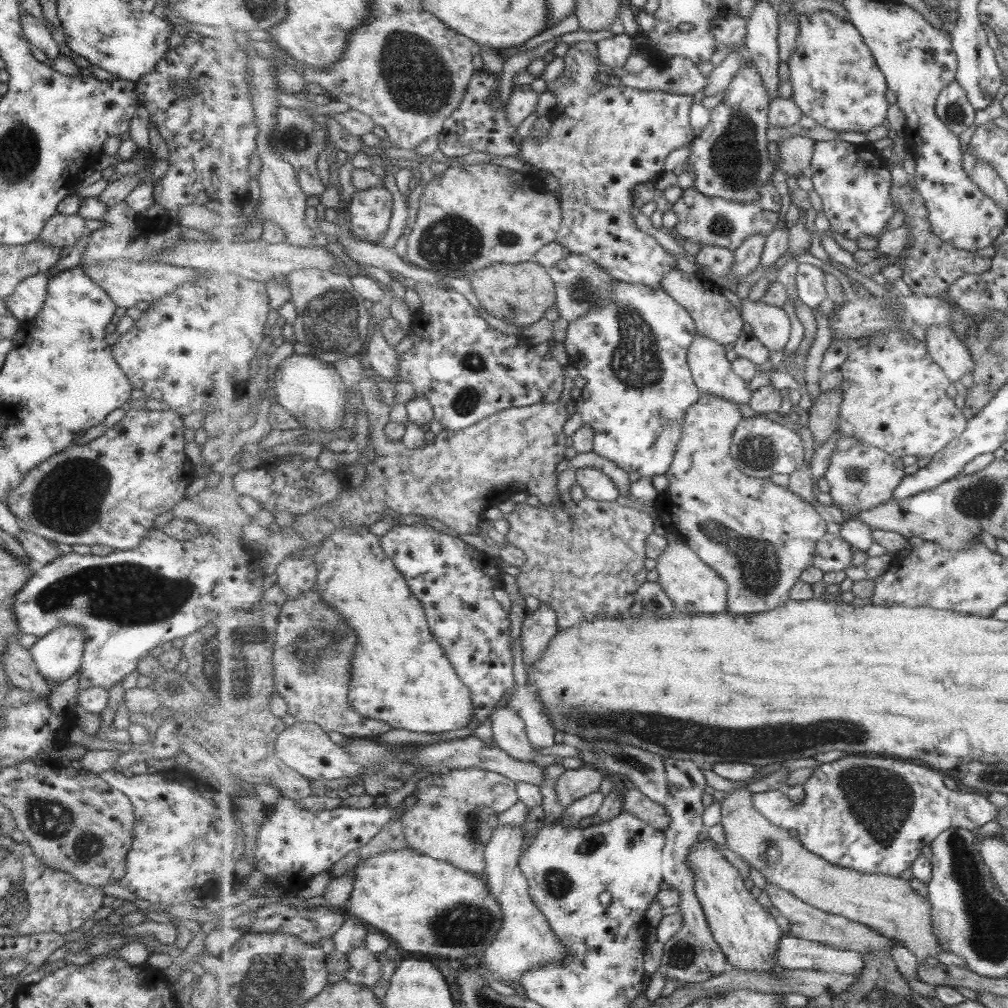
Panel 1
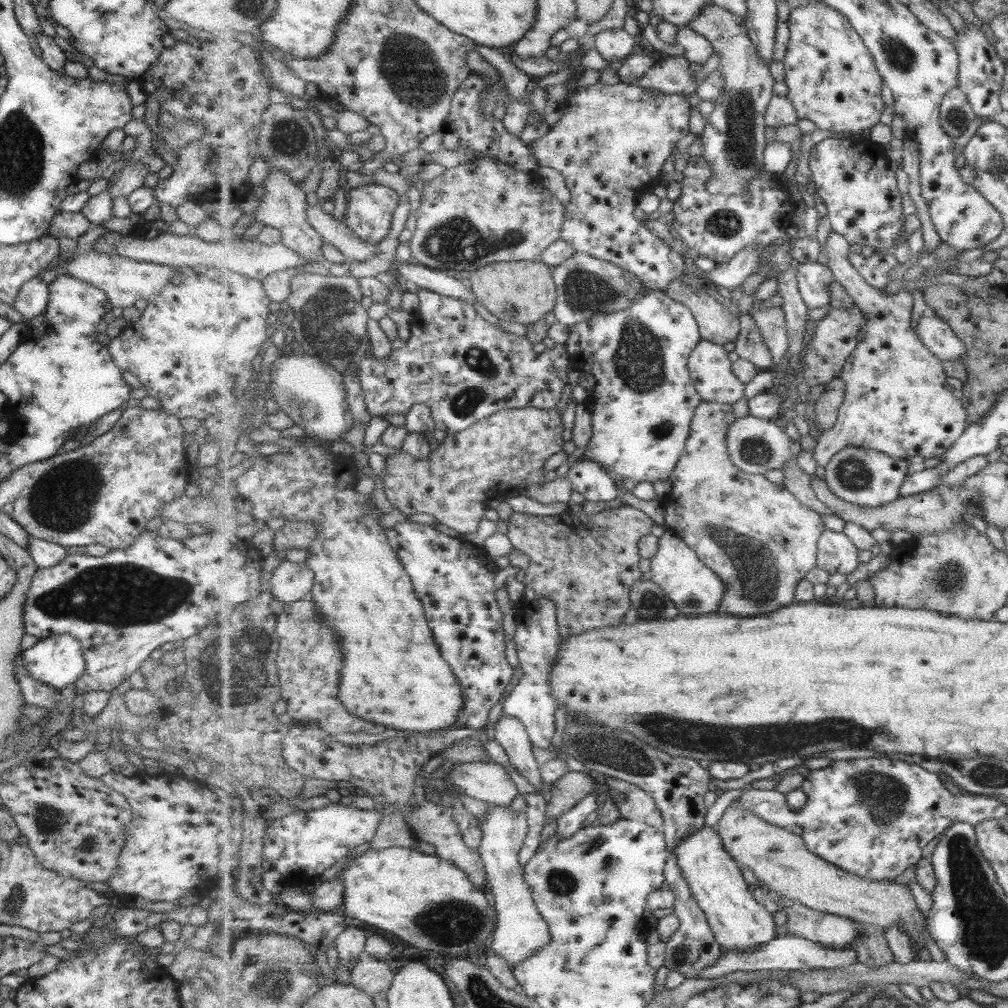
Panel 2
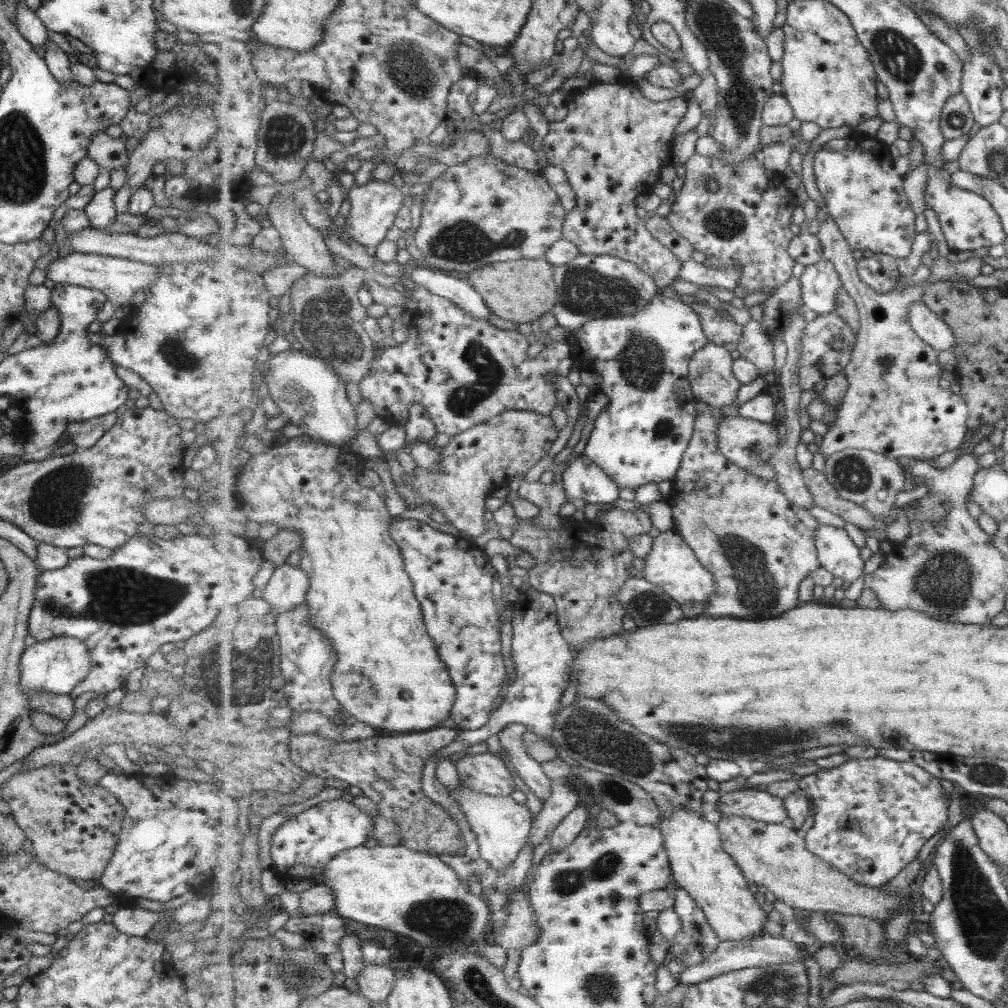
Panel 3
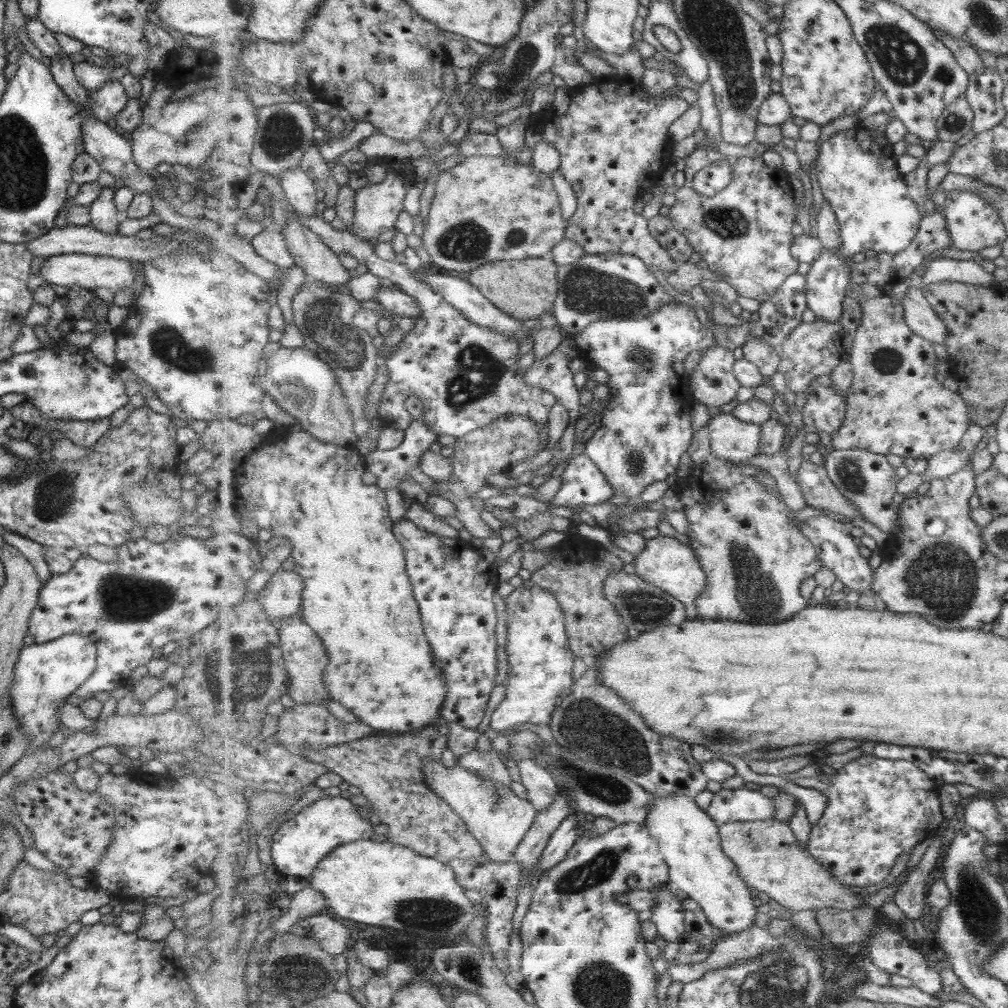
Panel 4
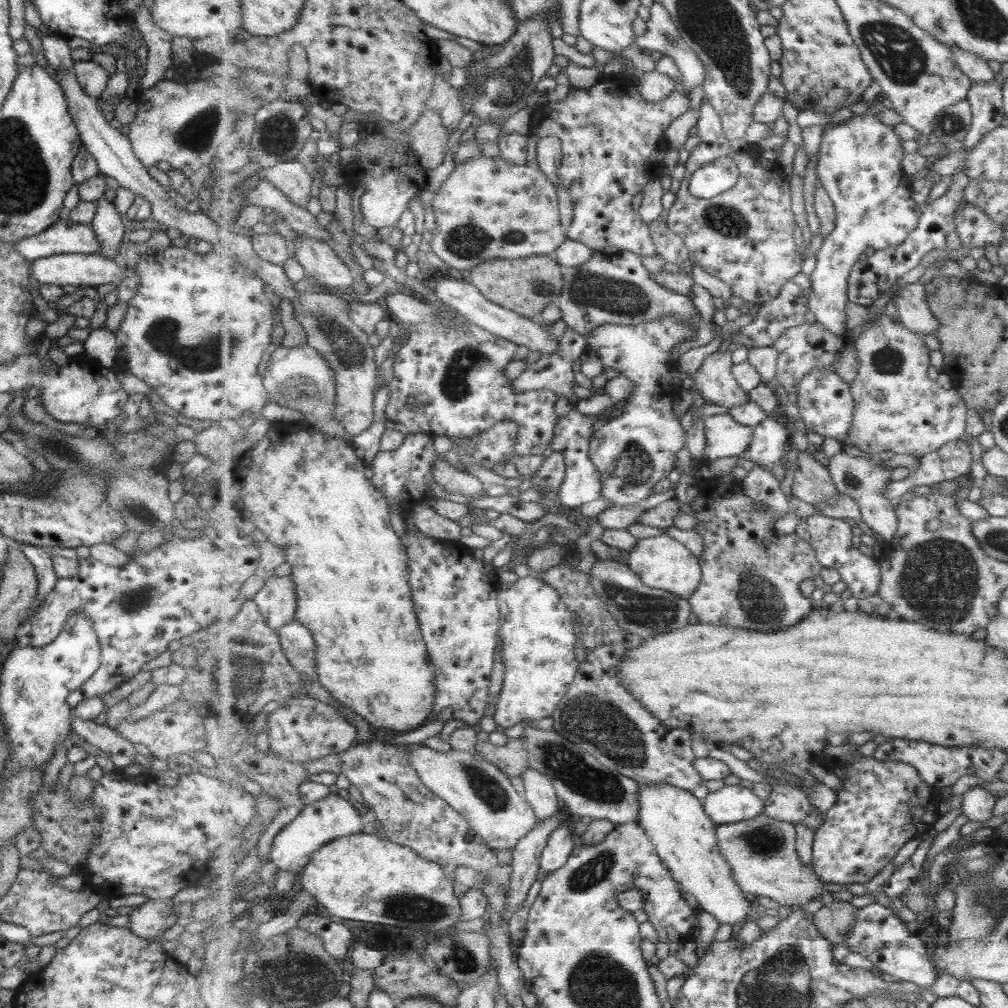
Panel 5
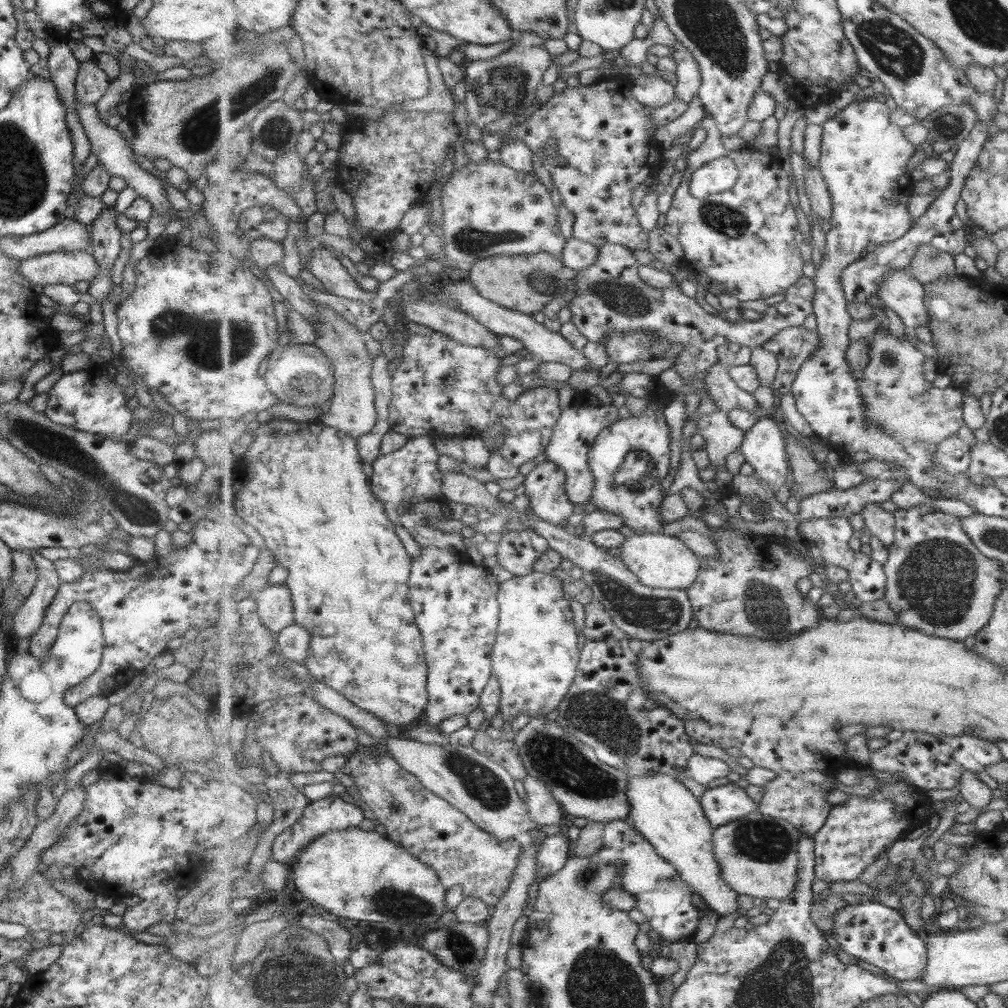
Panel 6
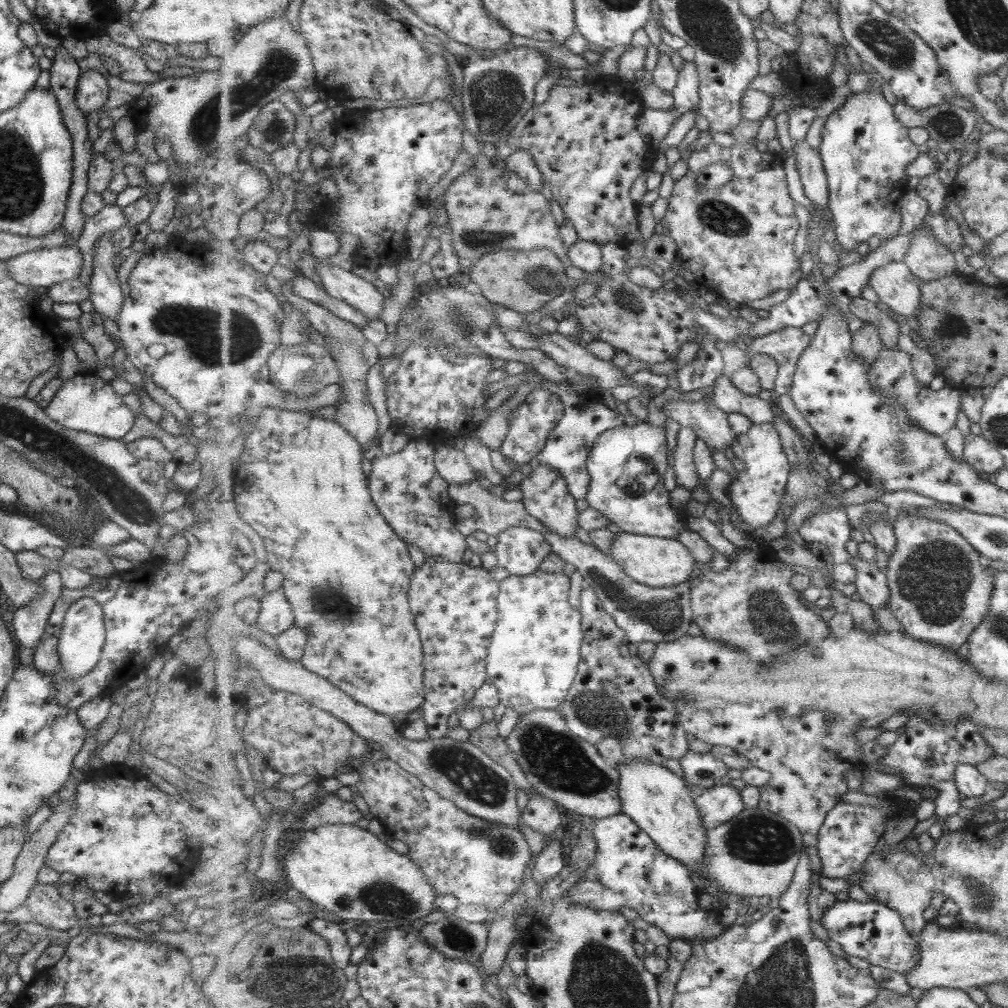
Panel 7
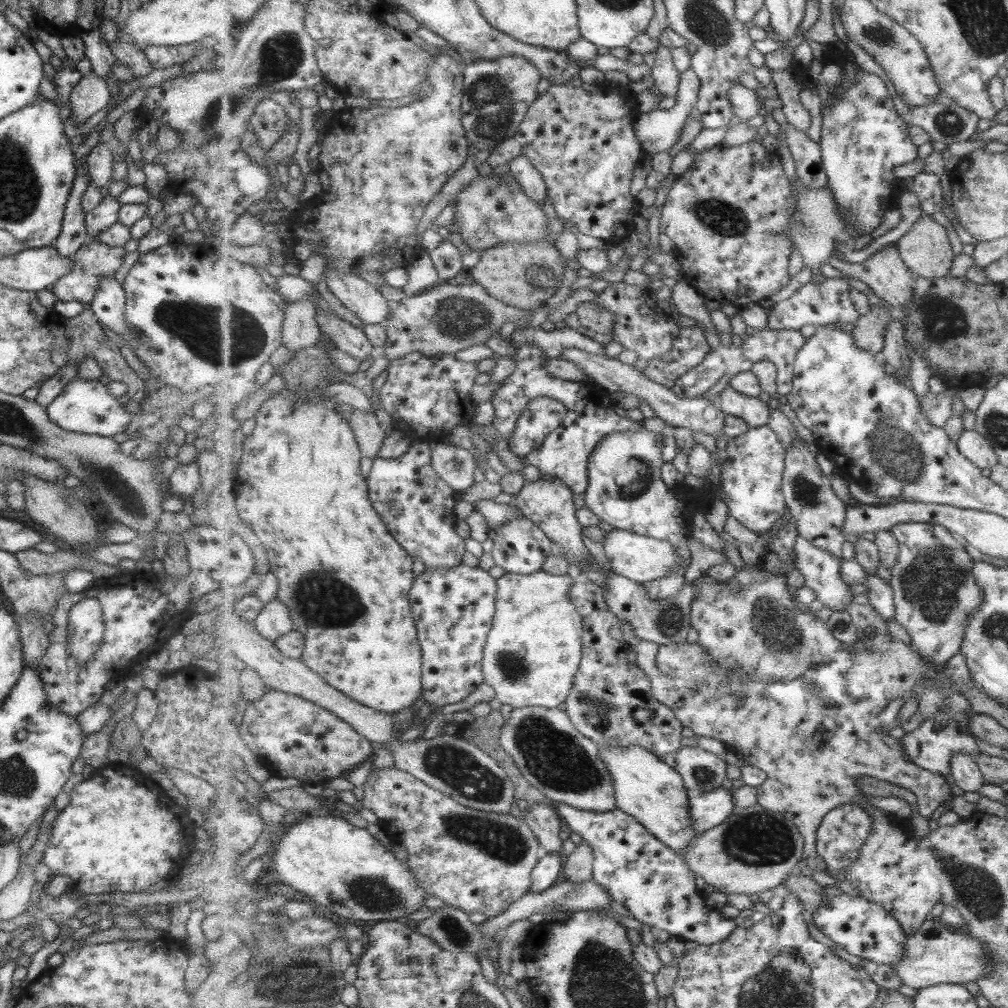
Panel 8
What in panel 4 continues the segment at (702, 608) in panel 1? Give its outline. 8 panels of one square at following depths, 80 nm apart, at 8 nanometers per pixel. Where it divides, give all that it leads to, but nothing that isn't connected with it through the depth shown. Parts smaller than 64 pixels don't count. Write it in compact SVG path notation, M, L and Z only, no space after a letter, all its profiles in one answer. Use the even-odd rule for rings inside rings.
M659 534L658 537L649 539L646 550L635 556L635 570L645 582L683 602L689 619L700 618L696 600L707 586L707 573L703 570L694 549L689 545L683 544L673 536Z

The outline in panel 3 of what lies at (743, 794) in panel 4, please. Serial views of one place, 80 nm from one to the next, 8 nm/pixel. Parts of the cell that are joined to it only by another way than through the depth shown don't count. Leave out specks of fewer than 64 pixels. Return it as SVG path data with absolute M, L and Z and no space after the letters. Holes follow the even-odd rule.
M752 787L722 794L717 803L718 812L721 817L744 816L771 824L786 824L791 820L783 799Z

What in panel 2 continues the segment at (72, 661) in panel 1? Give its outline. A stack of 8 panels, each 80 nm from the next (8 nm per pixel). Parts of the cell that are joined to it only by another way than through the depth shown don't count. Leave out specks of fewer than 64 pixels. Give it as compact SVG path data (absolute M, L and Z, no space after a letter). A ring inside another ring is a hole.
M67 633L40 639L22 655L29 674L55 690L73 683L87 663L80 642Z

